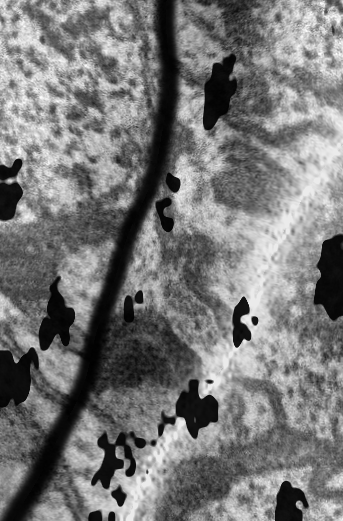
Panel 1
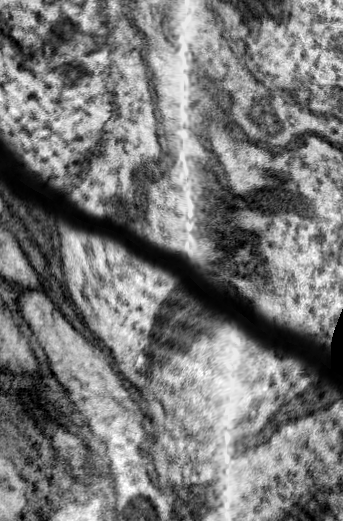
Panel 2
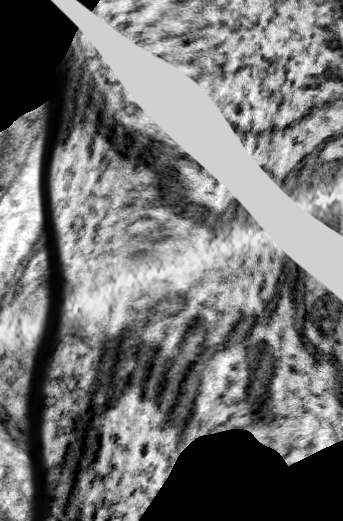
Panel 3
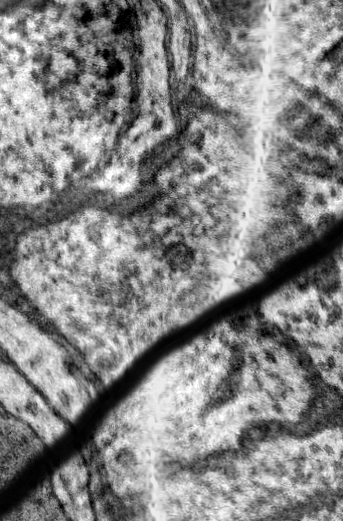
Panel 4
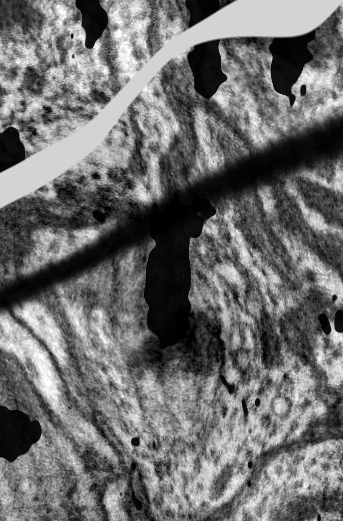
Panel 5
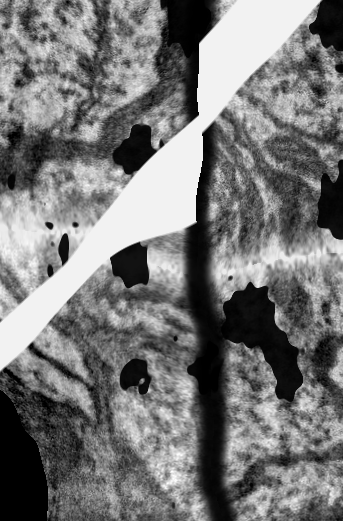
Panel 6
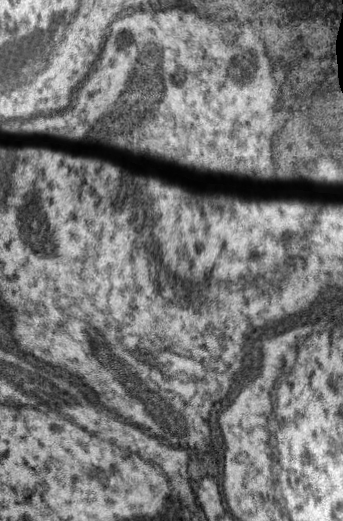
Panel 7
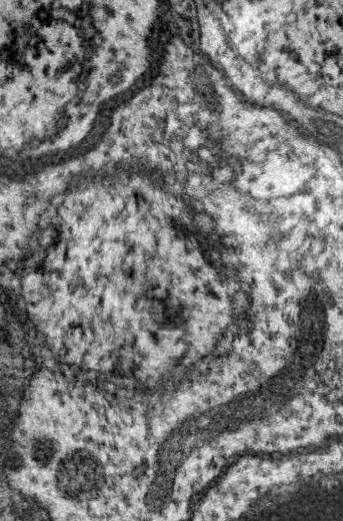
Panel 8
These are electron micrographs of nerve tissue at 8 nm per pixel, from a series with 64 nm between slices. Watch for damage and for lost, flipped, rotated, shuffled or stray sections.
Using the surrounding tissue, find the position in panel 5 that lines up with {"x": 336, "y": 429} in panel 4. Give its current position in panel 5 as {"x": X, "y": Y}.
{"x": 324, "y": 444}

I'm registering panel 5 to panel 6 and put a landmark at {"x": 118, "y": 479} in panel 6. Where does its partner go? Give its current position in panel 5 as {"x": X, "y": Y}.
{"x": 81, "y": 447}

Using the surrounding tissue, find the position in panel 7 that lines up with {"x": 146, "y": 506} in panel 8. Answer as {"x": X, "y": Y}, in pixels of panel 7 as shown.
{"x": 167, "y": 38}

